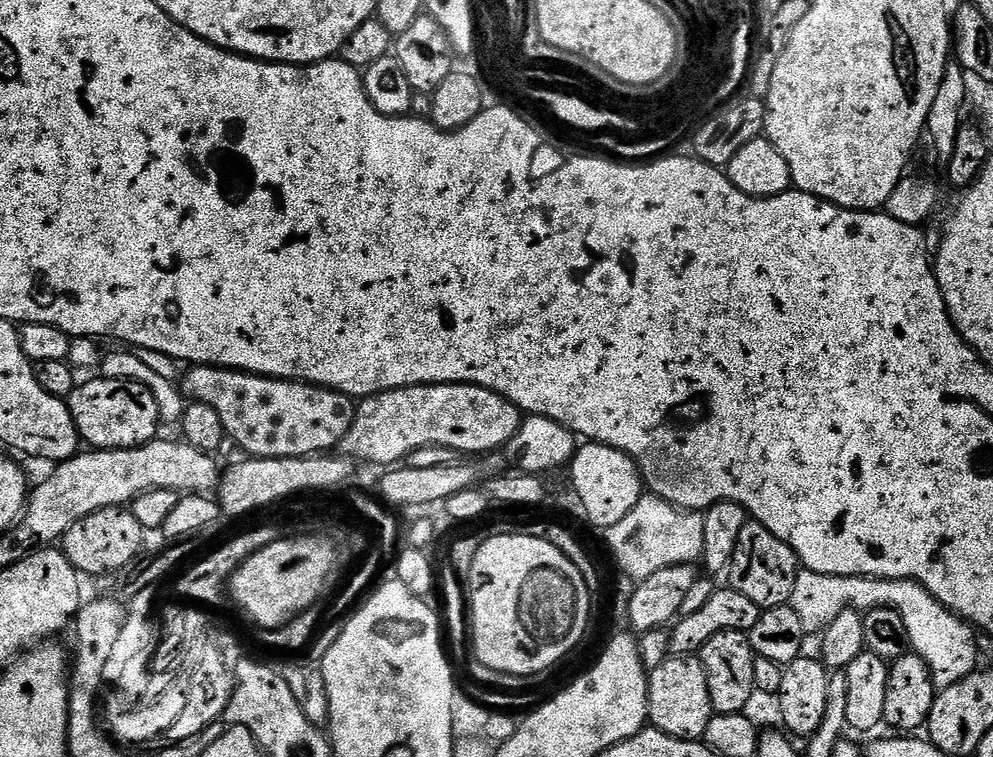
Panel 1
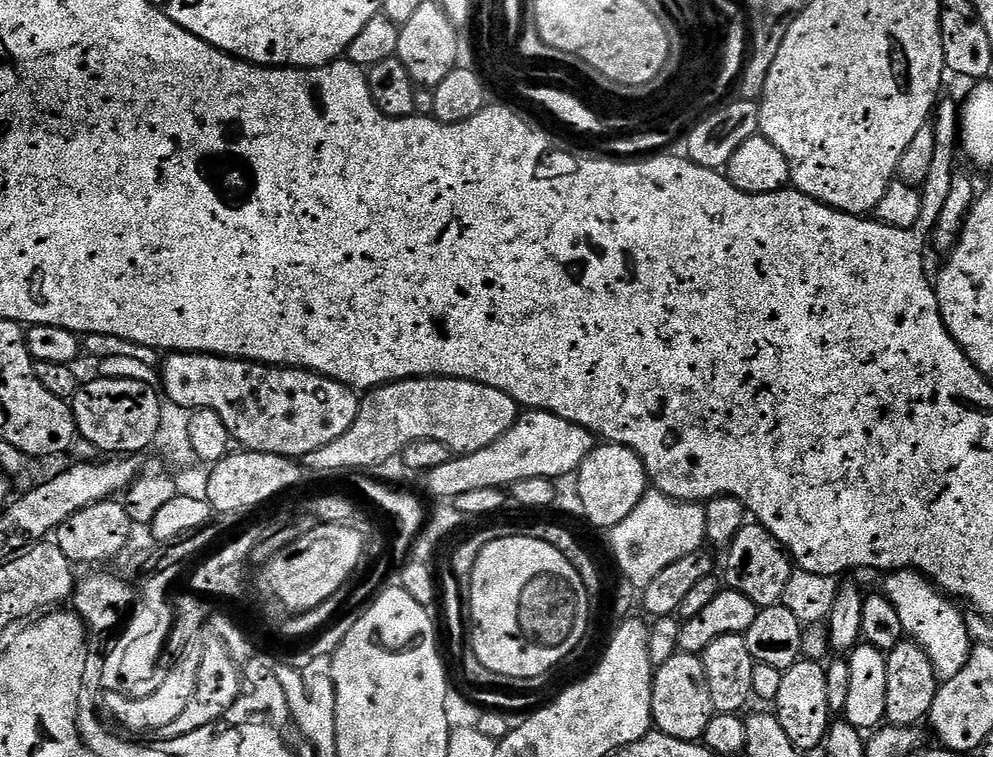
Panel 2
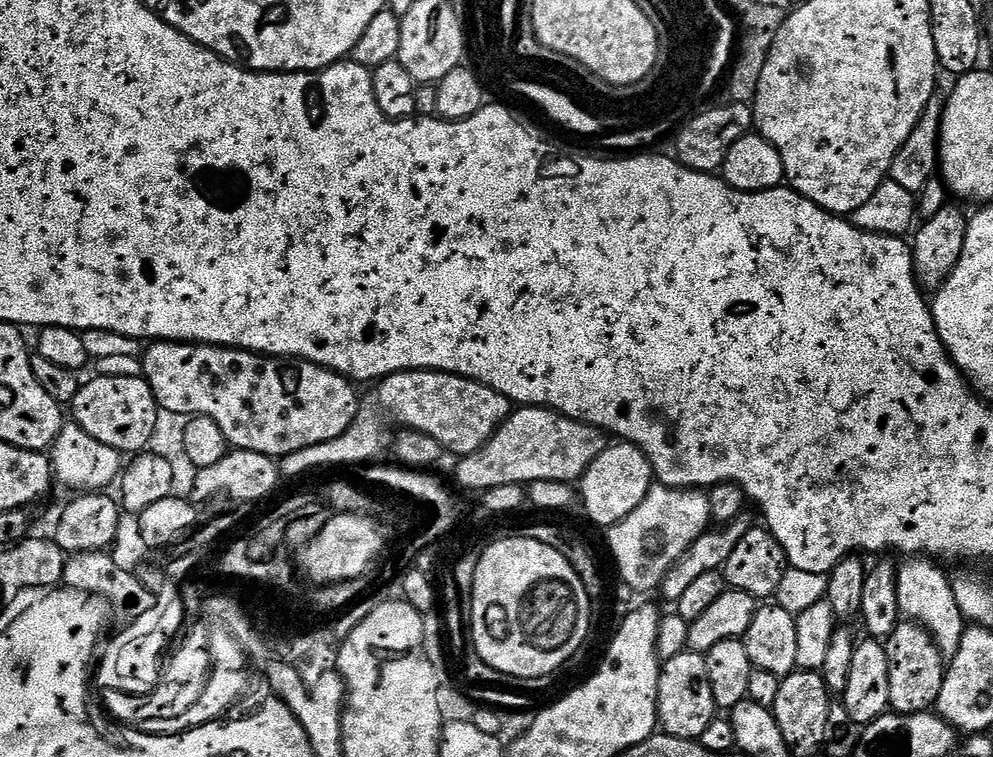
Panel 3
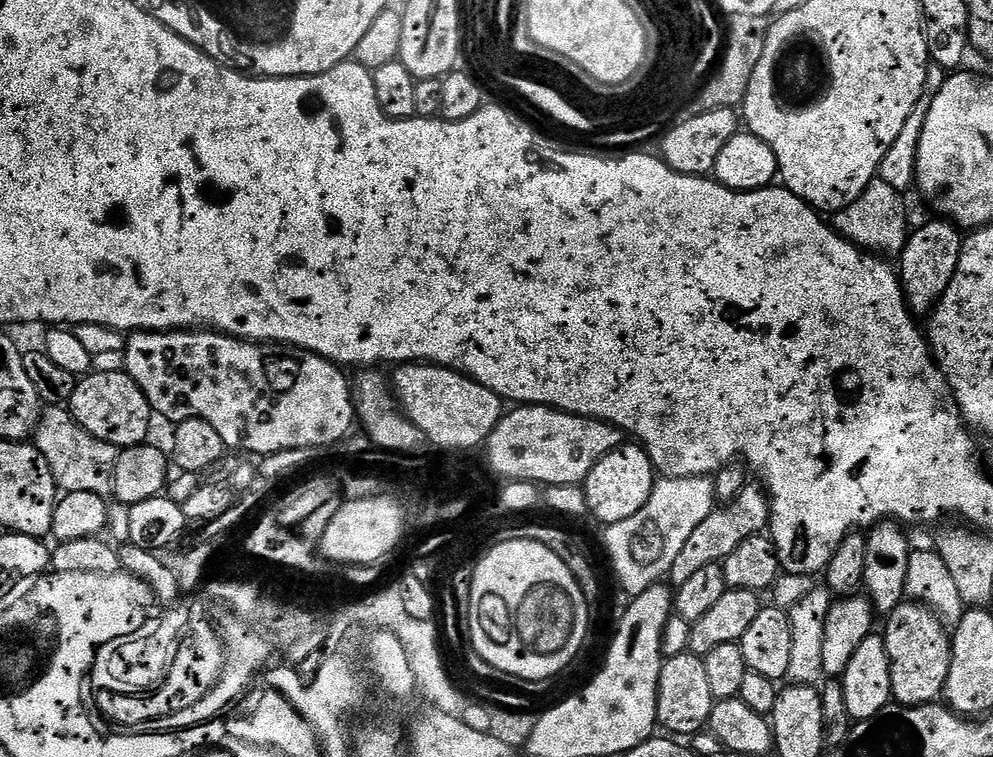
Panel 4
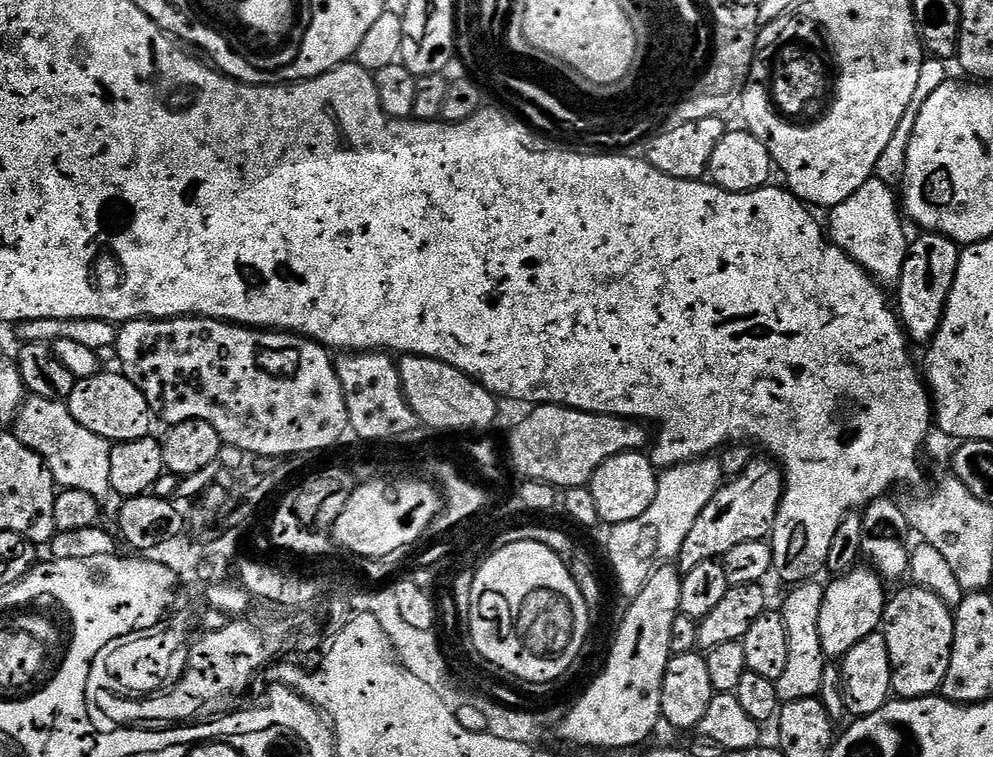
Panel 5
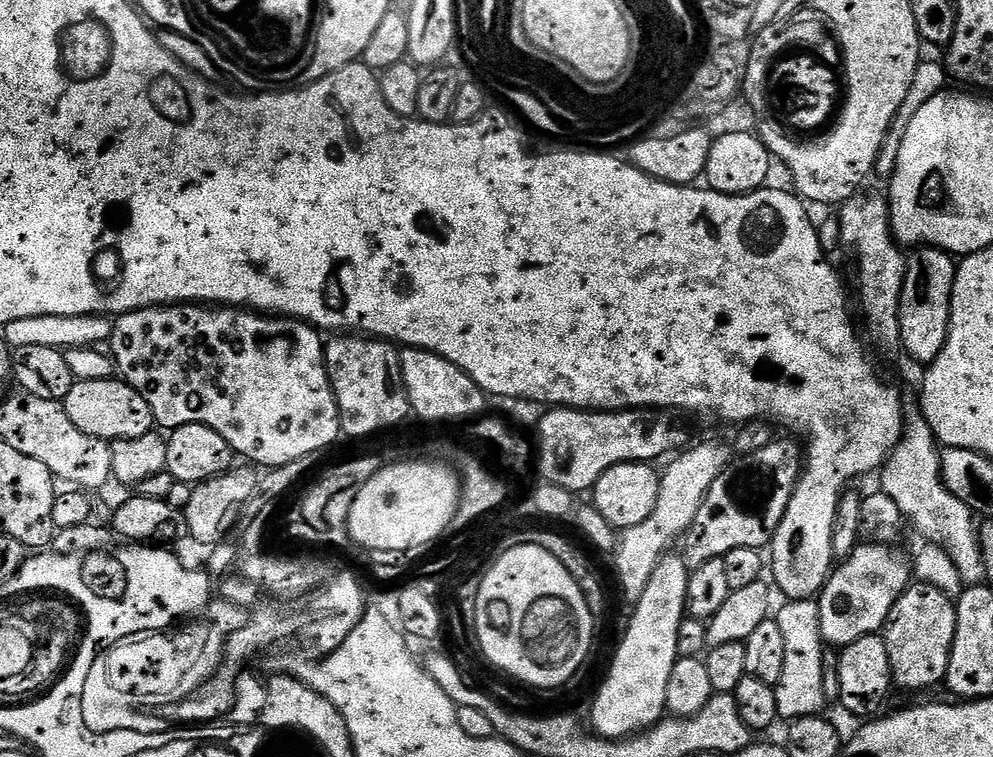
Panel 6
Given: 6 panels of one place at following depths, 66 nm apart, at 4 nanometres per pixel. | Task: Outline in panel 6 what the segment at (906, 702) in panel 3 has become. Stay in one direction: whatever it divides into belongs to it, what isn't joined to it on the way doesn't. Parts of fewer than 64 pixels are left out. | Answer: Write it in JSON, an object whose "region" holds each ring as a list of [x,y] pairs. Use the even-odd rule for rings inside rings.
{"region":[[[909,583],[898,602],[894,602],[882,629],[895,687],[932,688],[935,684],[943,685],[948,679],[955,633],[956,600],[933,584]]]}

